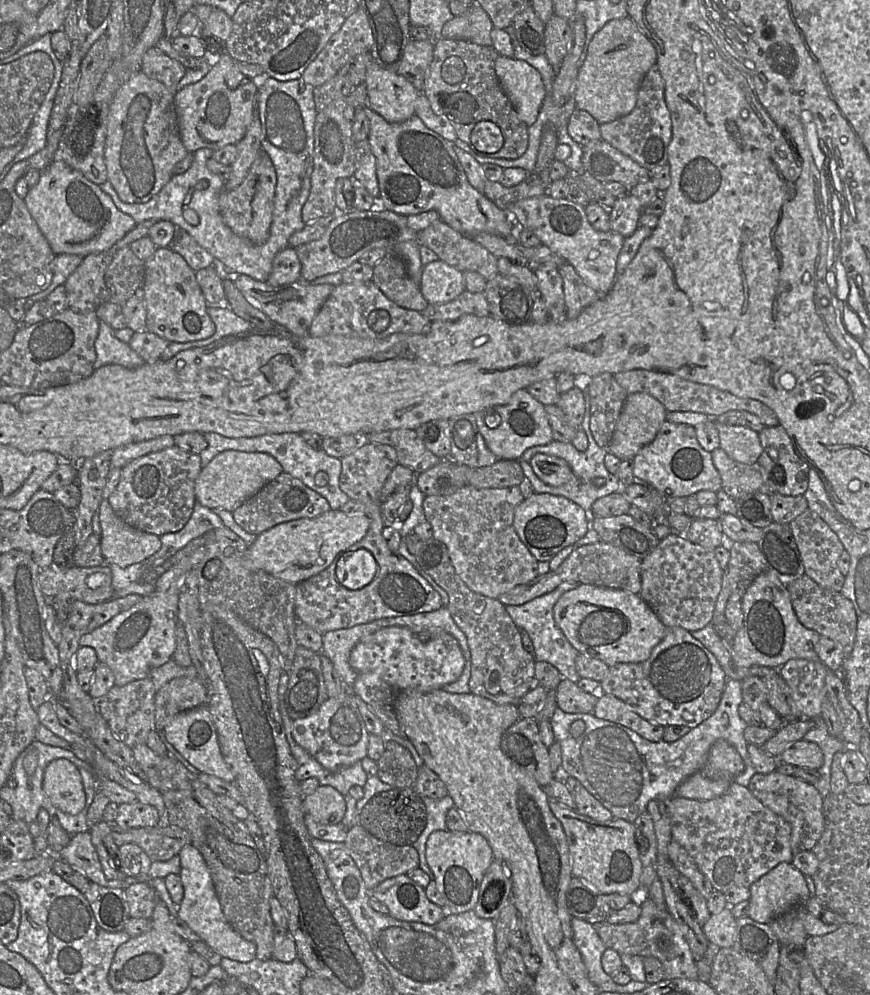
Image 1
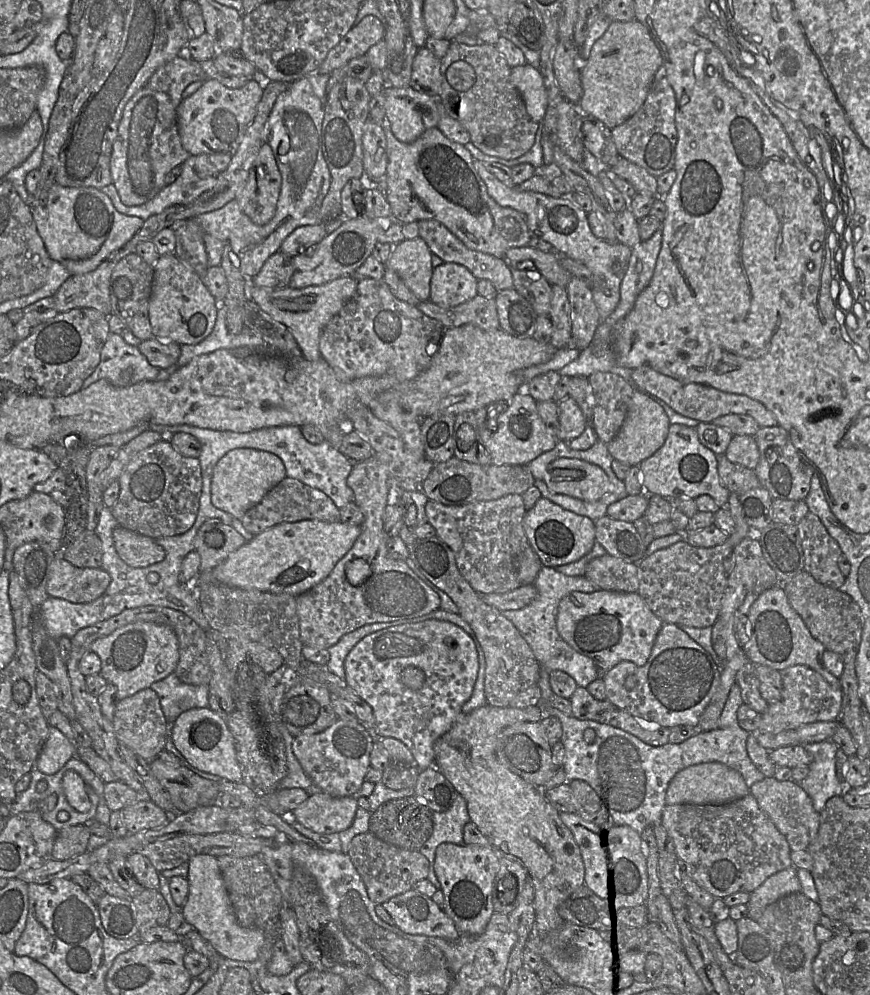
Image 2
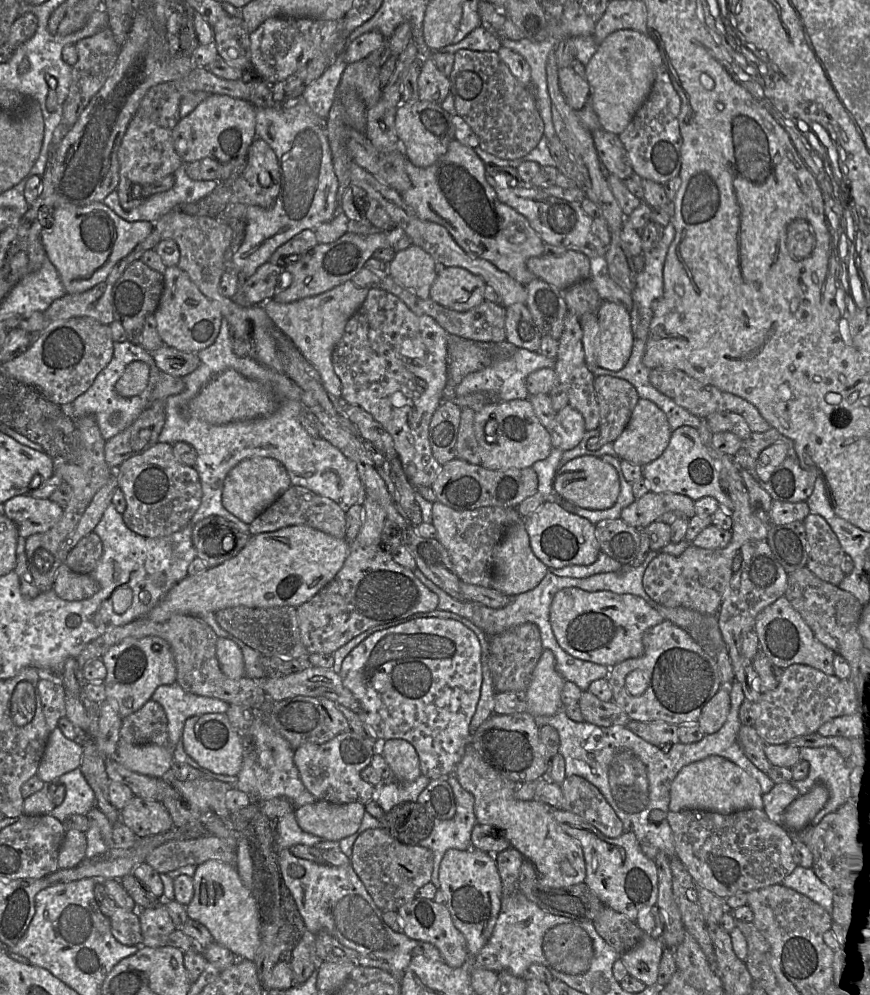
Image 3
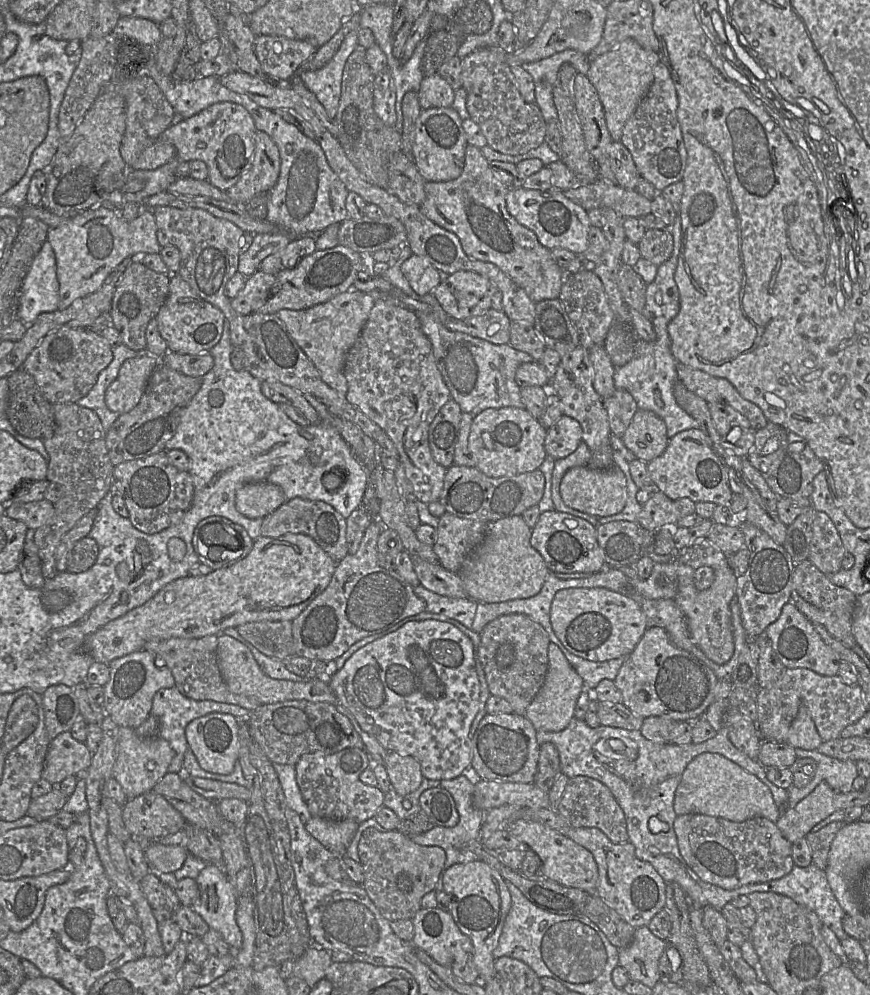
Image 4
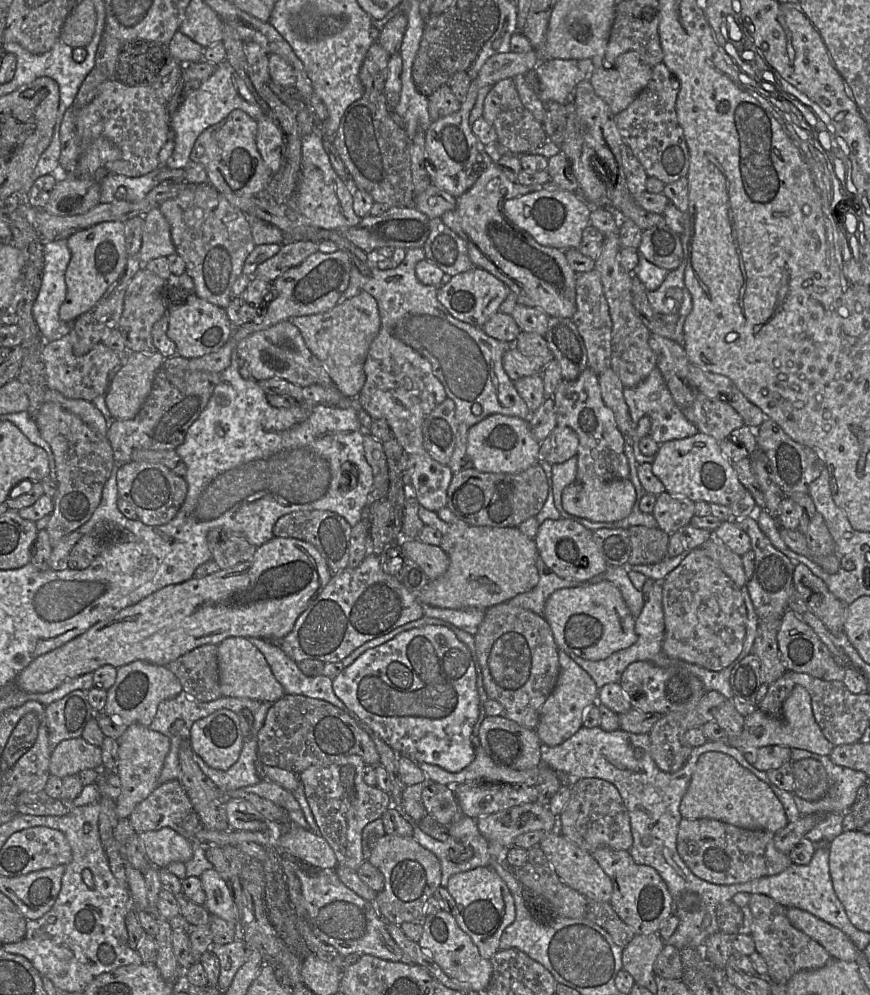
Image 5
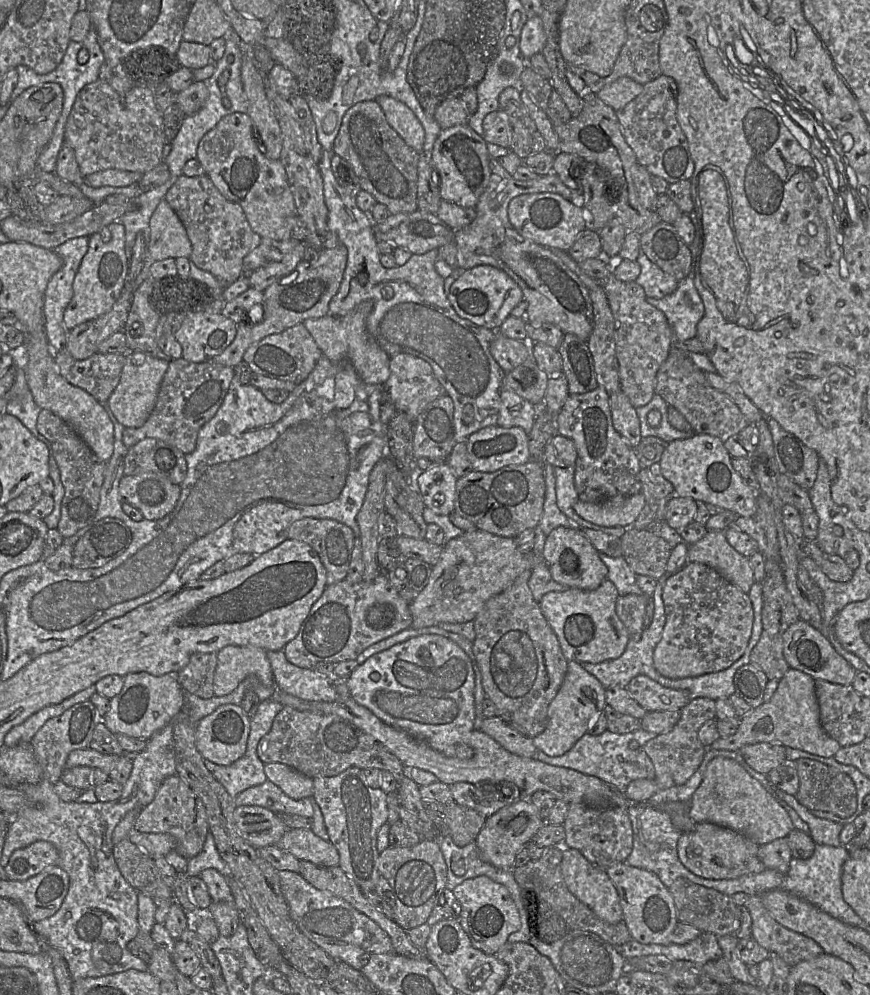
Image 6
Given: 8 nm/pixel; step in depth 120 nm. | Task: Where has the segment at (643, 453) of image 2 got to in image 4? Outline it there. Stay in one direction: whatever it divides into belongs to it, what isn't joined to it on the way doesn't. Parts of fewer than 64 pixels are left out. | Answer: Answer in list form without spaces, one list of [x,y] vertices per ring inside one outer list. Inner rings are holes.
[[[637,409],[621,441],[636,459],[649,463],[665,451],[669,439],[666,425],[659,416]]]

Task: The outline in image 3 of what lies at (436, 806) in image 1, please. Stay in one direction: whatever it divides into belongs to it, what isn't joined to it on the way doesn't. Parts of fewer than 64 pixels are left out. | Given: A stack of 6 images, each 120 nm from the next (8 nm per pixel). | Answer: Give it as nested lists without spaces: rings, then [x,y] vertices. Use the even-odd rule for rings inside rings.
[[[455,775],[448,776],[447,781],[455,798],[455,815],[449,820],[434,819],[432,832],[418,843],[433,853],[431,882],[437,890],[440,888],[439,868],[444,853],[448,849],[463,851],[473,848],[471,846],[471,832],[477,824],[472,794],[460,785]]]

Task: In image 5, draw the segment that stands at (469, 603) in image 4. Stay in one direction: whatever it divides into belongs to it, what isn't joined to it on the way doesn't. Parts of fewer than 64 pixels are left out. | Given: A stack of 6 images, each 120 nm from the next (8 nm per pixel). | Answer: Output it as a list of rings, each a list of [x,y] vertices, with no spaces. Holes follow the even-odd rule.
[[[422,605],[424,616],[444,620],[455,627],[475,636],[486,613],[485,609],[447,609]]]

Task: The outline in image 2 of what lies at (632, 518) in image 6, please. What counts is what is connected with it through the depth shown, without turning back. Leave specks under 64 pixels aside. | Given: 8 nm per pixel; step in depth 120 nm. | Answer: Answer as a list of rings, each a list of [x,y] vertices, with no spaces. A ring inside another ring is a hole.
[[[576,458],[554,460],[549,464],[543,481],[555,493],[587,502],[598,501],[612,491],[612,483],[602,468]]]

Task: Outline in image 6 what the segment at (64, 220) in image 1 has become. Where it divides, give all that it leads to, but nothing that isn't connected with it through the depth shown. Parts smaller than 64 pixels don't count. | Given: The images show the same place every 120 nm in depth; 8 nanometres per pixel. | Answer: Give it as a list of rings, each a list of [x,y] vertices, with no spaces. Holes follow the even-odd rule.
[[[164,198],[153,212],[149,228],[148,257],[151,261],[190,257],[192,244],[185,227]],[[114,221],[89,236],[88,250],[73,281],[73,297],[64,311],[63,322],[67,331],[108,313],[120,296],[127,273],[125,228],[120,221]]]

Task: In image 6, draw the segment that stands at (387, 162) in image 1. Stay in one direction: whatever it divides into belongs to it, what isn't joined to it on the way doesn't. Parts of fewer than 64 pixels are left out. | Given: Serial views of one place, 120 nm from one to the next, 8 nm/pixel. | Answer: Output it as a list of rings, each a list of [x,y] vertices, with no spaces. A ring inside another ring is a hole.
[[[491,157],[489,167],[489,184],[480,196],[475,207],[475,219],[467,227],[454,230],[454,242],[458,248],[459,269],[464,271],[479,265],[489,265],[504,271],[519,285],[523,292],[523,298],[528,305],[526,321],[533,325],[551,323],[558,327],[564,334],[574,334],[586,342],[593,329],[593,305],[589,295],[589,289],[549,247],[538,245],[532,240],[523,237],[513,228],[508,218],[509,203],[517,196],[550,192],[557,193],[570,201],[578,201],[578,192],[568,188],[554,173],[540,176],[533,180],[519,181],[515,180],[511,174],[500,165],[498,159]]]

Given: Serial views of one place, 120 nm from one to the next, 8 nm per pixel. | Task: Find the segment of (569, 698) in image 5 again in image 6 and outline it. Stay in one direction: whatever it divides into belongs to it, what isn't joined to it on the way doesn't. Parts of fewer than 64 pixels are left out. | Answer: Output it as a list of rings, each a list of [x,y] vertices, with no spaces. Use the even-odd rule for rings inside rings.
[[[568,661],[562,685],[548,706],[547,726],[542,733],[533,738],[537,750],[552,757],[561,756],[569,751],[587,733],[592,720],[603,712],[606,705],[605,690],[599,680],[587,672],[580,663]]]

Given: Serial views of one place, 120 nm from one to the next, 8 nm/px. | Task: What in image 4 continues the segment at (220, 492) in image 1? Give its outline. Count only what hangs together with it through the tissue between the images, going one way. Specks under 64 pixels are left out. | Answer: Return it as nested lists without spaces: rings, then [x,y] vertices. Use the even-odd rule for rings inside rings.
[[[268,482],[247,483],[236,492],[235,507],[250,519],[264,518],[286,501],[283,490]]]

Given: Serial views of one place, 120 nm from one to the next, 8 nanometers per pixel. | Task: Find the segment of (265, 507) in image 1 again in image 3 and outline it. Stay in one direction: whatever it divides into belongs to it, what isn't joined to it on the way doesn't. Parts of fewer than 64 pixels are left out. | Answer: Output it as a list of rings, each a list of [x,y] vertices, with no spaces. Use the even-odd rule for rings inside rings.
[[[293,485],[249,524],[249,534],[274,532],[281,528],[298,525],[311,527],[337,539],[346,537],[345,512],[334,501],[302,486]]]

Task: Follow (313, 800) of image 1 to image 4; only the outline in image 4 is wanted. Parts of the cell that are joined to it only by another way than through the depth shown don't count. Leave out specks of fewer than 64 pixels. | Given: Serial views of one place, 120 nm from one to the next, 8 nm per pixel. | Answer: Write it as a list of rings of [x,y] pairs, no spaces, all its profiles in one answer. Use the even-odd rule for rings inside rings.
[[[311,817],[304,824],[311,836],[336,855],[345,855],[359,825],[351,819],[335,821],[319,817]]]

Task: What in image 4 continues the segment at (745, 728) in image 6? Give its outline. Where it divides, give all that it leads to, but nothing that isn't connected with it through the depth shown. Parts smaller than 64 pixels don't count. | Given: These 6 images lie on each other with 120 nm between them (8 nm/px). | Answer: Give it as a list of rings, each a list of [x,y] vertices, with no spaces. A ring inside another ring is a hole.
[[[805,705],[799,707],[786,737],[786,743],[794,748],[817,750],[823,743],[816,726]]]

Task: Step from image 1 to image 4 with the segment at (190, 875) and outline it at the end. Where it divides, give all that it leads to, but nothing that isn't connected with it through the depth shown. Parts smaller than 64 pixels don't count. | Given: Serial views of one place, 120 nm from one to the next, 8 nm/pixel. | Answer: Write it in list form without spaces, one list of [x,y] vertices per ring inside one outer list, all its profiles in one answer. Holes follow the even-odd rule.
[[[208,864],[195,879],[197,897],[192,909],[221,934],[233,951],[241,948],[242,932],[236,922],[237,895],[219,865]]]

